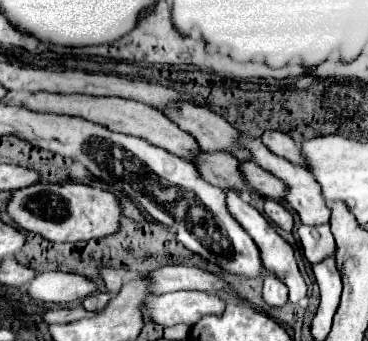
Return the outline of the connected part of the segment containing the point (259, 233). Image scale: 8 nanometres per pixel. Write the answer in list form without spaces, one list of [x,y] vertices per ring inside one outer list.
[[[227,191],[227,207],[229,207],[229,213],[241,223],[241,227],[251,235],[251,239],[259,247],[259,255],[261,255],[261,263],[263,263],[265,271],[271,271],[273,275],[279,275],[279,279],[287,285],[289,301],[291,303],[299,303],[301,299],[305,299],[307,285],[305,285],[305,281],[303,281],[303,277],[299,273],[299,267],[297,267],[297,261],[295,261],[295,255],[293,255],[293,247],[283,237],[279,237],[279,233],[269,225],[269,221],[255,207],[251,207],[245,201],[241,201],[239,193]]]

